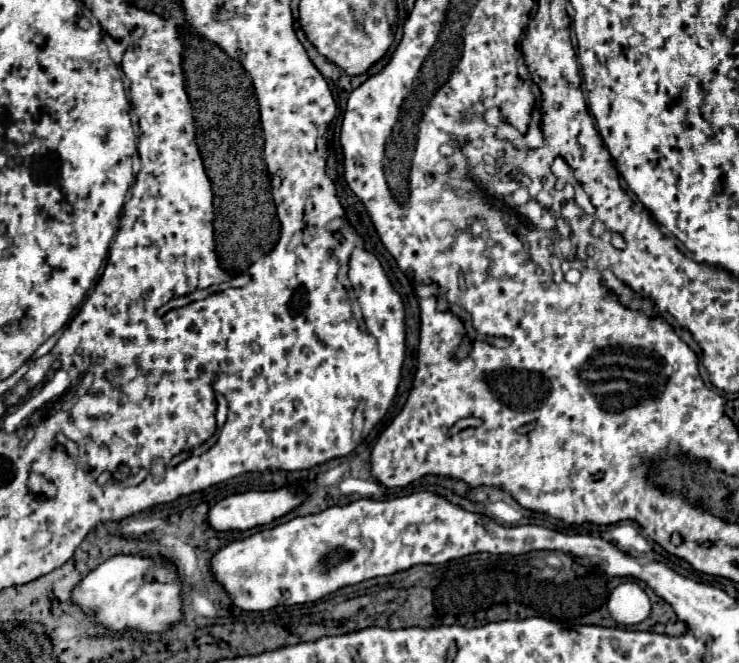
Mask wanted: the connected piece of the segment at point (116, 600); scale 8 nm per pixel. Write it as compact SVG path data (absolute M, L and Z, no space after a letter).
M114 556L94 568L72 592L72 600L82 606L82 610L92 612L96 616L96 622L104 624L106 628L114 632L122 632L124 628L136 628L140 632L162 632L170 628L174 622L182 618L180 612L180 584L176 582L158 582L152 576L152 566L158 560L152 558L140 558L140 556Z

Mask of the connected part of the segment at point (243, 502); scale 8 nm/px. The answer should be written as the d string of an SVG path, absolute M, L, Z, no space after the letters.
M280 488L280 490L272 490L272 492L244 492L244 494L234 494L228 496L220 502L216 502L210 512L208 512L208 524L218 530L218 532L226 532L226 530L248 530L254 526L264 526L270 524L272 520L288 514L290 510L294 510L300 502L304 500L304 494L294 492L292 488Z

